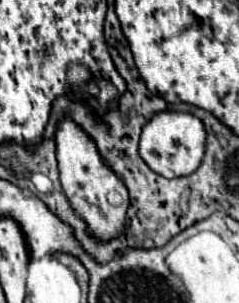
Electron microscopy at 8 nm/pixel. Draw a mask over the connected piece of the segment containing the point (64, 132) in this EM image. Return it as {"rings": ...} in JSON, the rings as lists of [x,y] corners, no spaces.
{"rings":[[[67,114],[59,120],[55,130],[55,146],[57,146],[57,162],[59,162],[59,178],[67,200],[73,210],[85,218],[89,232],[97,234],[101,240],[111,240],[121,234],[125,212],[129,208],[129,192],[121,182],[121,176],[101,160],[101,152],[97,152],[97,144],[89,140],[89,134]]]}

